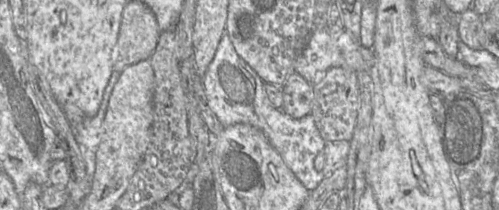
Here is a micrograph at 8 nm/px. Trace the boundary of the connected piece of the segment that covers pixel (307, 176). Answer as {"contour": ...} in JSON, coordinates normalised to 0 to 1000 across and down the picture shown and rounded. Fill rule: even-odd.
{"contour":[[[453,152],[405,381],[417,500],[443,595],[453,610],[485,586],[523,619],[619,914],[633,900],[641,867],[671,810],[693,790],[701,671],[653,671],[643,652],[621,543],[591,567],[567,538],[563,519],[553,519],[533,452],[529,390],[475,257]]]}

